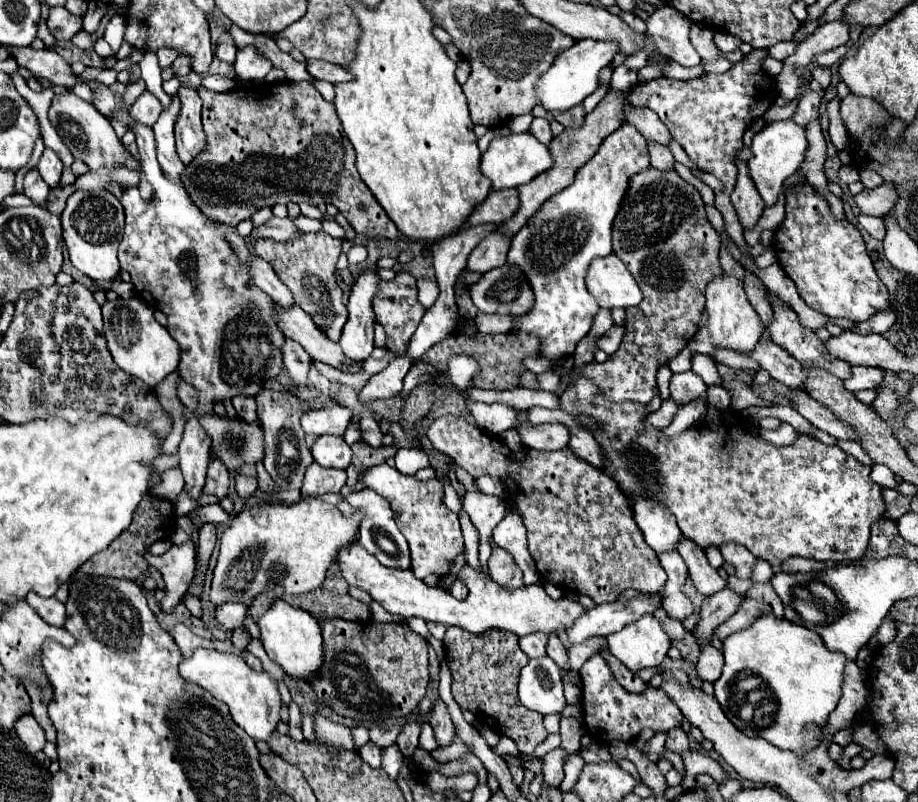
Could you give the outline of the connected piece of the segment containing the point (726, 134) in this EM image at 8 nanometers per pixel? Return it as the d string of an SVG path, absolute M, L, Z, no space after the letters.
M752 50L750 54L746 54L740 62L732 64L732 68L724 74L702 74L698 78L692 80L670 80L670 78L658 78L658 80L650 80L650 82L642 82L636 84L630 92L628 92L628 102L630 106L636 108L650 108L652 112L658 114L658 118L668 126L670 134L674 136L674 140L686 150L686 154L690 156L690 160L694 164L698 164L700 170L714 174L716 178L722 180L724 184L724 192L716 194L716 208L722 212L724 222L726 222L726 232L728 236L740 244L740 248L746 246L744 236L742 236L742 226L736 218L736 212L732 210L732 202L730 202L730 192L736 184L736 156L742 148L742 134L744 130L756 120L763 116L765 111L772 105L772 95L778 94L778 91L772 87L776 86L774 77L770 76L764 68L762 68L762 60L768 56L768 50Z

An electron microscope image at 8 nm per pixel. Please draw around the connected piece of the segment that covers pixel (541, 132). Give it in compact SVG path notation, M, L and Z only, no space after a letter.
M532 122L532 126L530 126L530 132L542 142L542 144L550 144L550 140L552 140L552 132L550 132L550 126L538 126L538 124L544 124L544 122Z

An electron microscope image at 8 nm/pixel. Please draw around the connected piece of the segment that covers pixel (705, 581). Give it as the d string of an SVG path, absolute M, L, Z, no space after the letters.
M680 536L678 552L688 566L688 574L698 592L702 592L704 596L712 596L718 590L726 588L726 580L716 572L716 568L708 564L708 558L700 546L690 542L686 536Z

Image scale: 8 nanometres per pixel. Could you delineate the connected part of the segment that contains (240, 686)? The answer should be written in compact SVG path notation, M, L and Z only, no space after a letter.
M196 650L192 658L180 662L180 676L186 682L198 684L200 688L208 690L216 700L224 702L230 710L234 722L252 738L264 740L276 730L280 722L280 692L278 682L268 676L268 672L256 672L246 666L246 662L238 654L226 654L218 650Z

